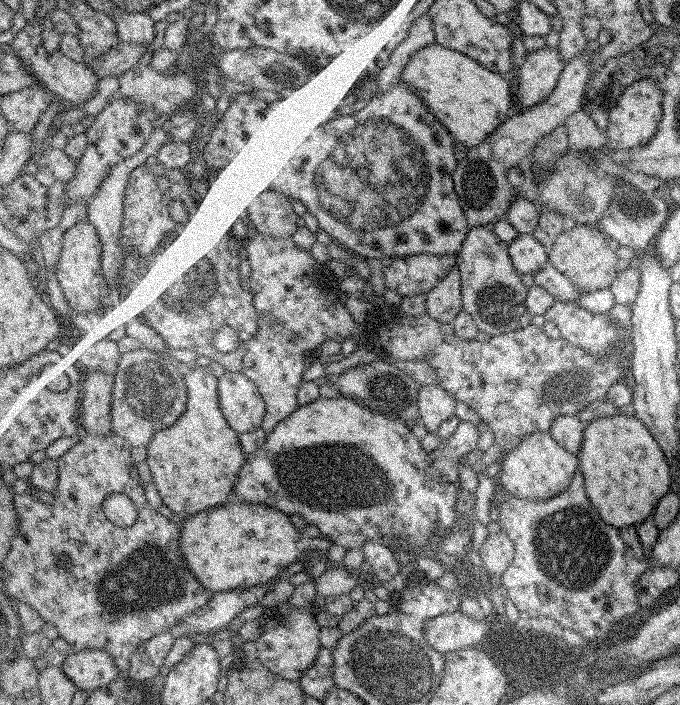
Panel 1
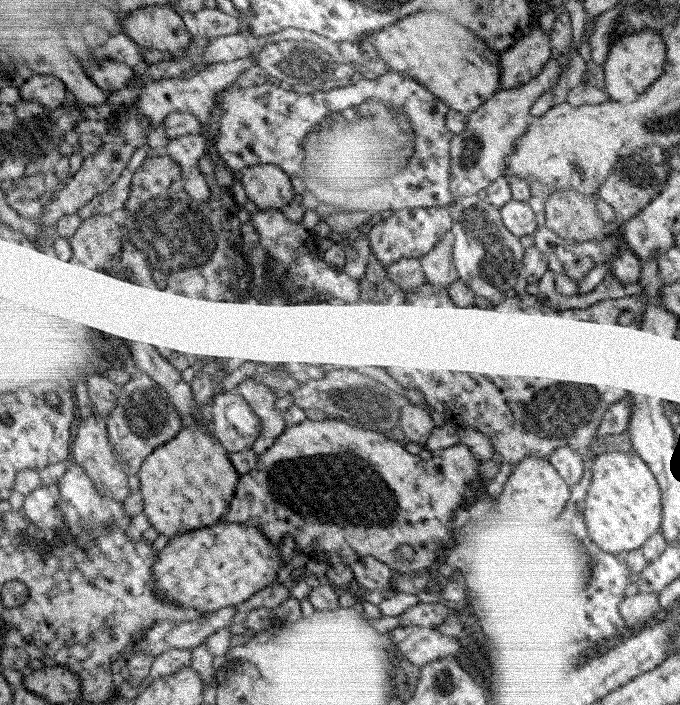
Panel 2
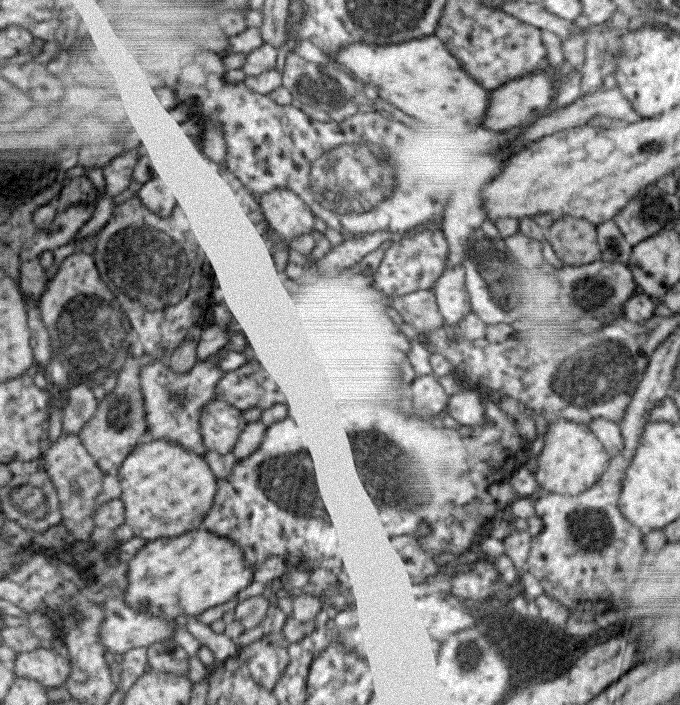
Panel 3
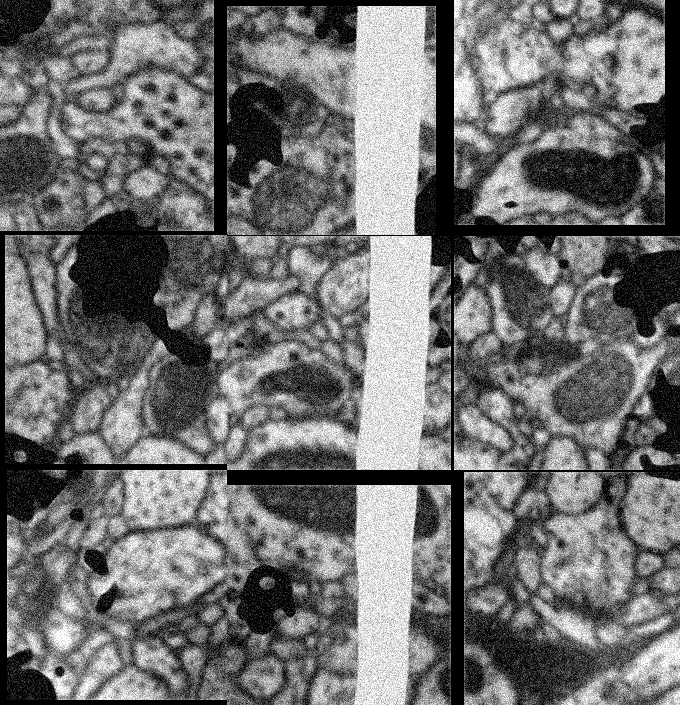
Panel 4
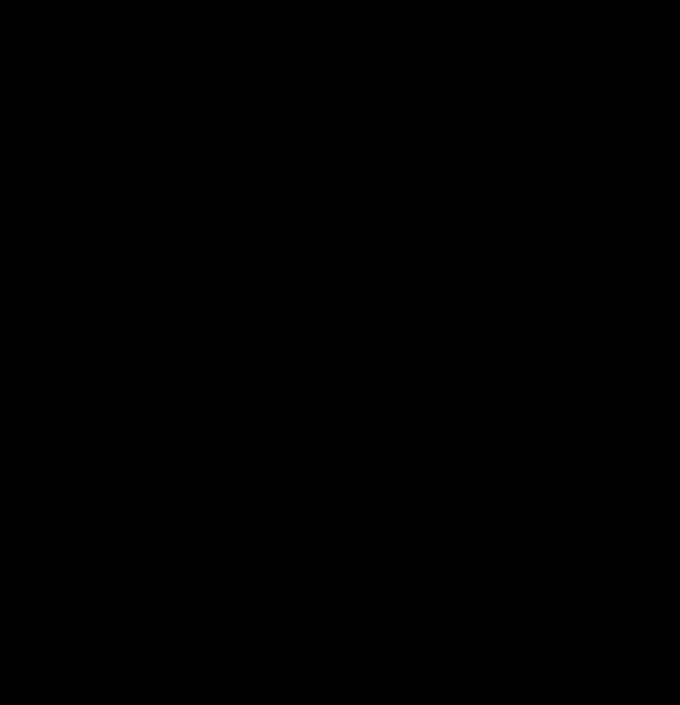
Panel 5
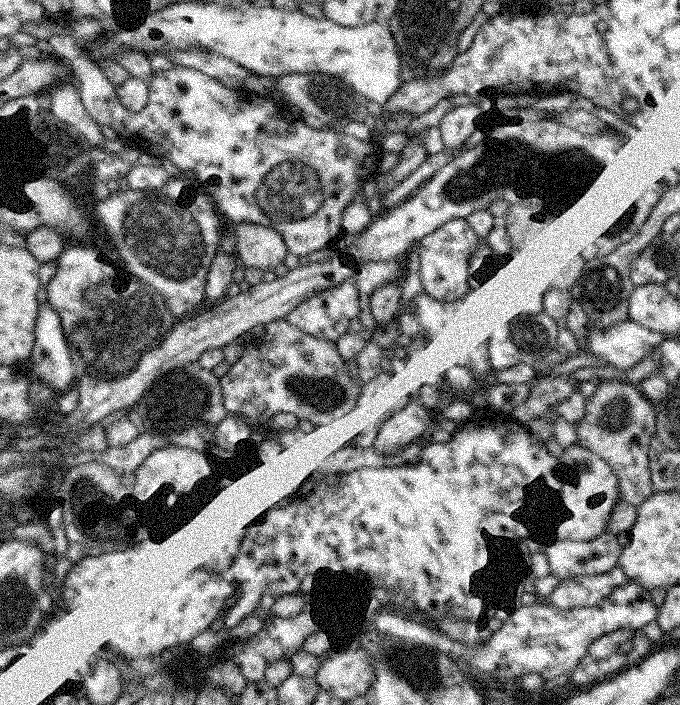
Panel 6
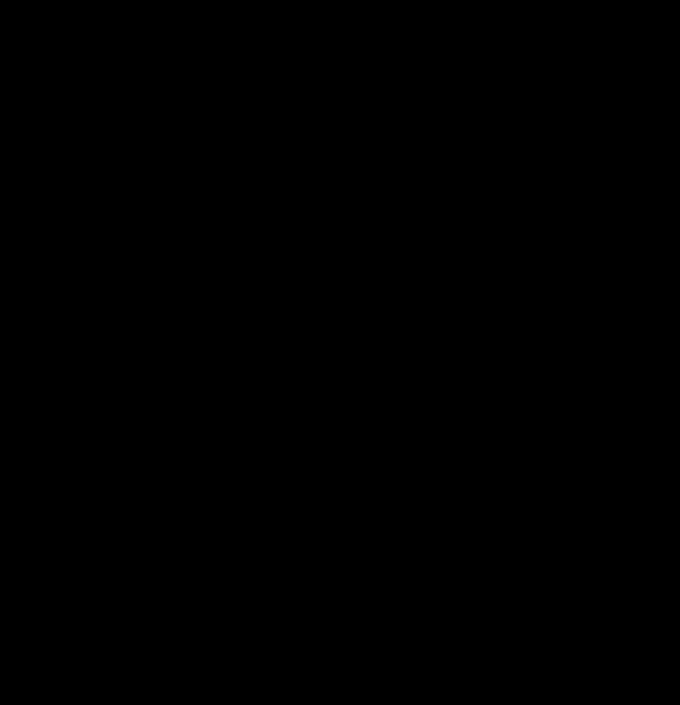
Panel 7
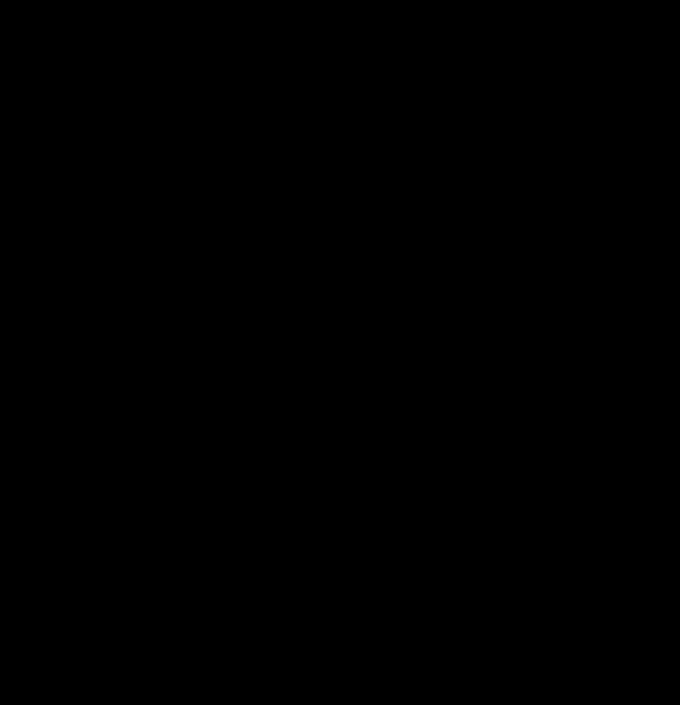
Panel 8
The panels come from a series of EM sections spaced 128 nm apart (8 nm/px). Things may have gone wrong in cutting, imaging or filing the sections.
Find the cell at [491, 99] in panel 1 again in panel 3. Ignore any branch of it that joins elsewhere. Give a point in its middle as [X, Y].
[424, 78]

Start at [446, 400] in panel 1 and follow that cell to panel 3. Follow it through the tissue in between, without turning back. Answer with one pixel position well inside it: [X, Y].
[429, 399]

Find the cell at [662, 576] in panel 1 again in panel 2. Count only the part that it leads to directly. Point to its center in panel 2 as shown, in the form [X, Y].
[636, 610]

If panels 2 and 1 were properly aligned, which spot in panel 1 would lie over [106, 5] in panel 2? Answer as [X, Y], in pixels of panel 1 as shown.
[86, 22]

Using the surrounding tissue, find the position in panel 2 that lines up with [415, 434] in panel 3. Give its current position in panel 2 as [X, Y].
[397, 461]

